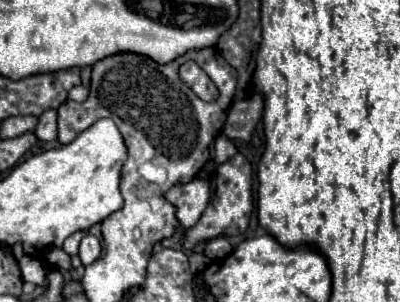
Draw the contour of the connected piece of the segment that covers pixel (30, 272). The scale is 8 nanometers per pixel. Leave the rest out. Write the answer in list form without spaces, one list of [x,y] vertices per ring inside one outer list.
[[[24,255],[24,257],[18,261],[18,265],[20,265],[20,271],[22,271],[22,279],[24,279],[24,281],[30,281],[30,283],[34,283],[34,285],[42,285],[42,283],[44,283],[46,271],[44,271],[44,267],[42,267],[36,259]]]

